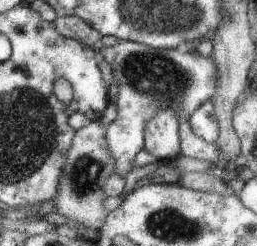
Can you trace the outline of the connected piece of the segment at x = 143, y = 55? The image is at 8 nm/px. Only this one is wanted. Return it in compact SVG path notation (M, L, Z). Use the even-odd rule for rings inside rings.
M117 41L106 48L98 45L103 60L109 64L113 79L119 86L117 94L117 116L105 128L107 152L113 158L111 174L127 174L135 168L133 158L144 148L143 128L149 118L160 107L171 107L175 117L181 122L188 121L189 116L199 108L201 102L211 99L217 82L217 68L210 56L187 52L183 47L173 50L157 50L137 44L137 42Z

